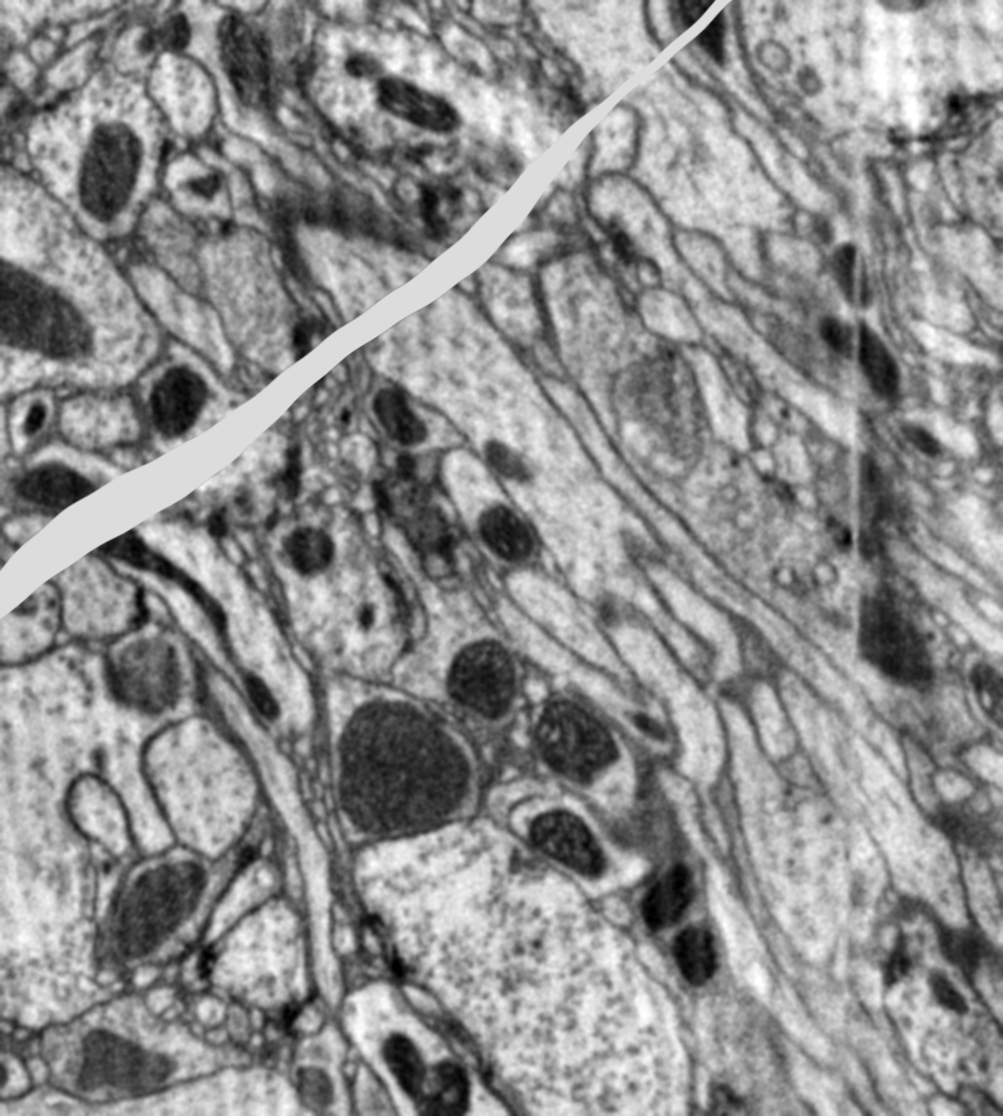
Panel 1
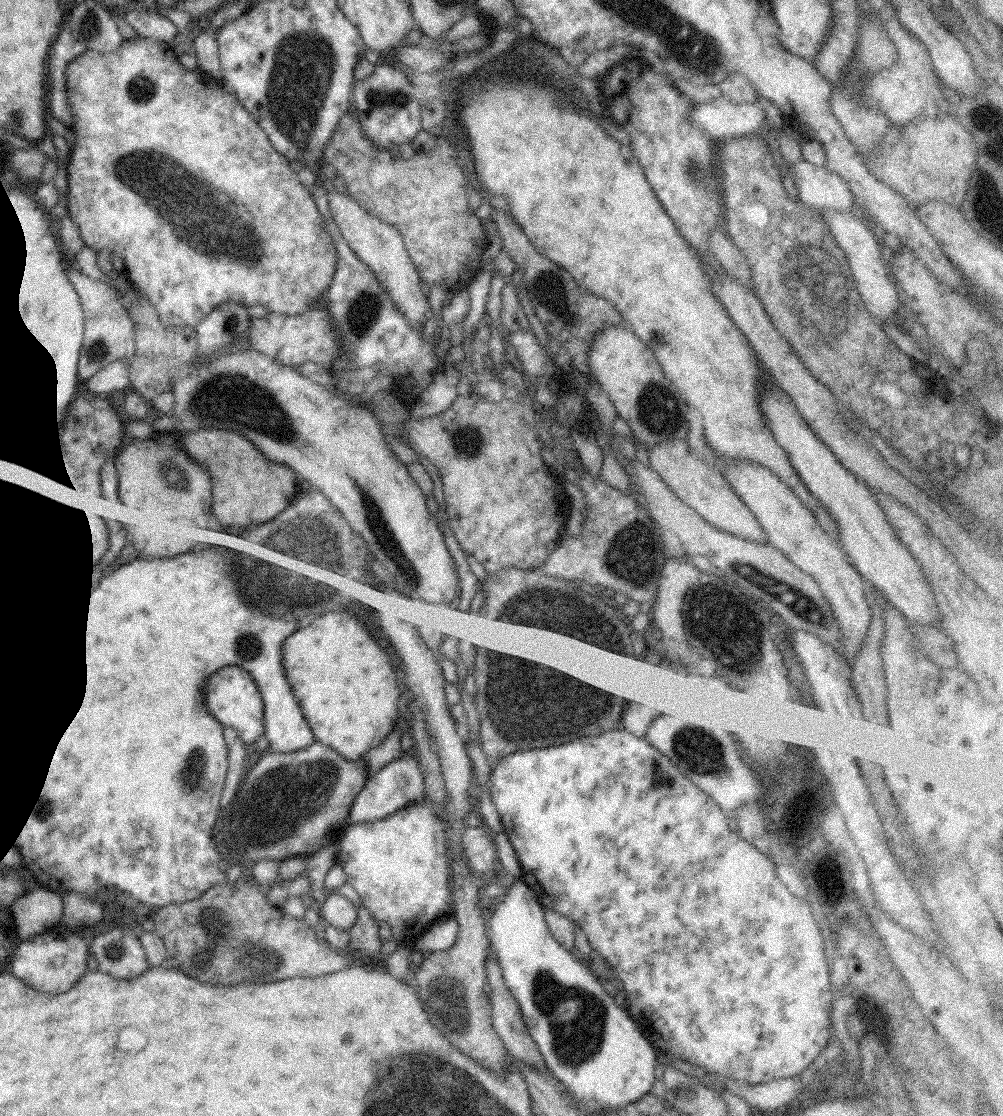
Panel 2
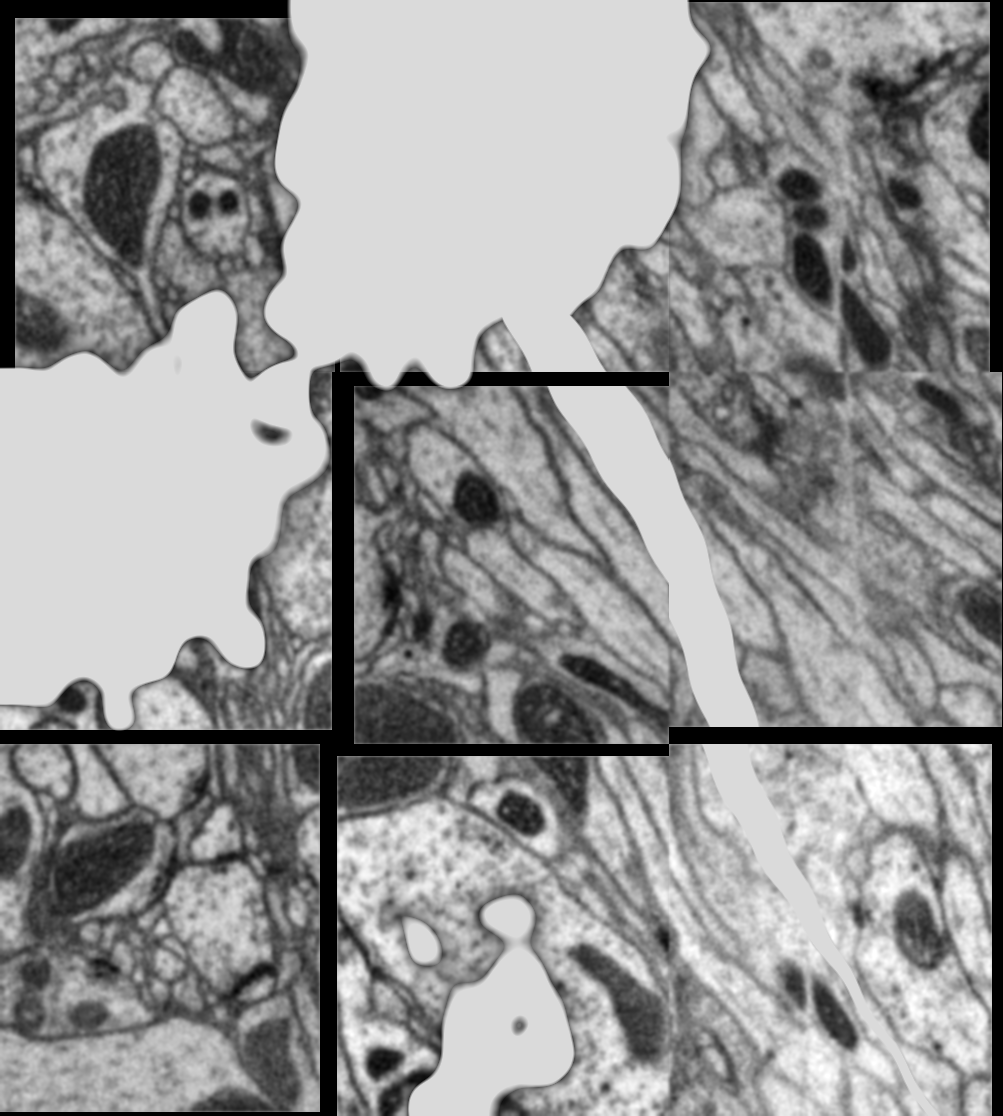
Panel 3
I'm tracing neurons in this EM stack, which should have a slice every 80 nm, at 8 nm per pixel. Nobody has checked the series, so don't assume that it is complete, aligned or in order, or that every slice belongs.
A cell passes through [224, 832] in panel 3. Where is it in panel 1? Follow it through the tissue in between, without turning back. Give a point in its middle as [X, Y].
[243, 895]

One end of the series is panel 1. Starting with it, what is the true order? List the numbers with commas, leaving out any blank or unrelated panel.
1, 2, 3

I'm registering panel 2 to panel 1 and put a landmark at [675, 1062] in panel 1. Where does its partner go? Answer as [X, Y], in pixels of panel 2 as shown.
[813, 983]

